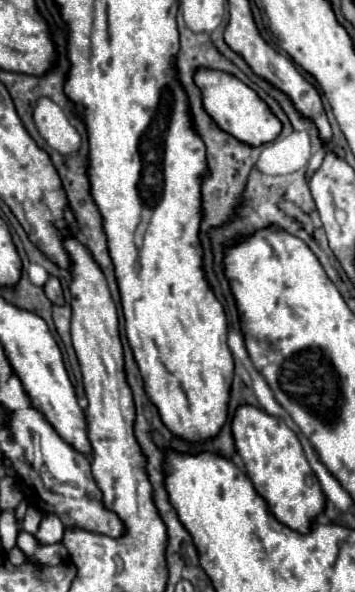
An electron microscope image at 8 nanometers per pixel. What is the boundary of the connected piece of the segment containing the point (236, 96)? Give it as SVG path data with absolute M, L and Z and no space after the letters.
M199 67L195 71L193 79L195 79L195 85L201 91L205 113L213 119L213 123L221 131L229 133L237 141L241 141L249 147L259 147L263 143L277 139L277 135L281 133L281 129L283 129L281 121L271 113L269 105L257 95L257 91L247 87L241 79L237 79L237 77L233 77L225 71L207 69L207 67Z

